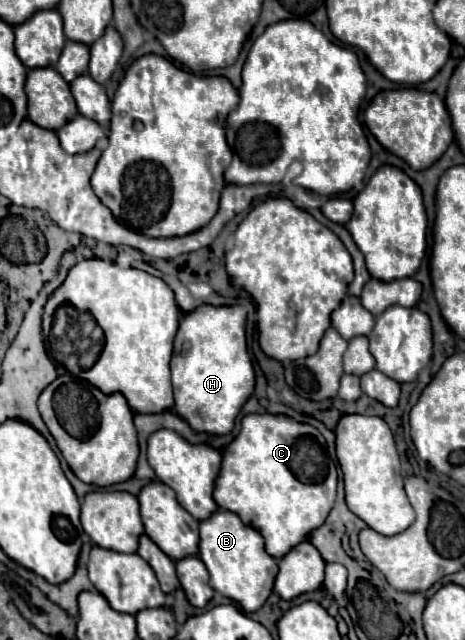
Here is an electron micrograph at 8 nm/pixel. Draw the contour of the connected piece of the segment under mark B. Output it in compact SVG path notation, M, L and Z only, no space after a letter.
M216 511L210 519L200 523L200 553L210 573L210 587L224 597L236 601L246 613L258 611L272 593L274 575L278 575L276 559L264 551L264 539L252 527L244 525L238 515L230 511Z

